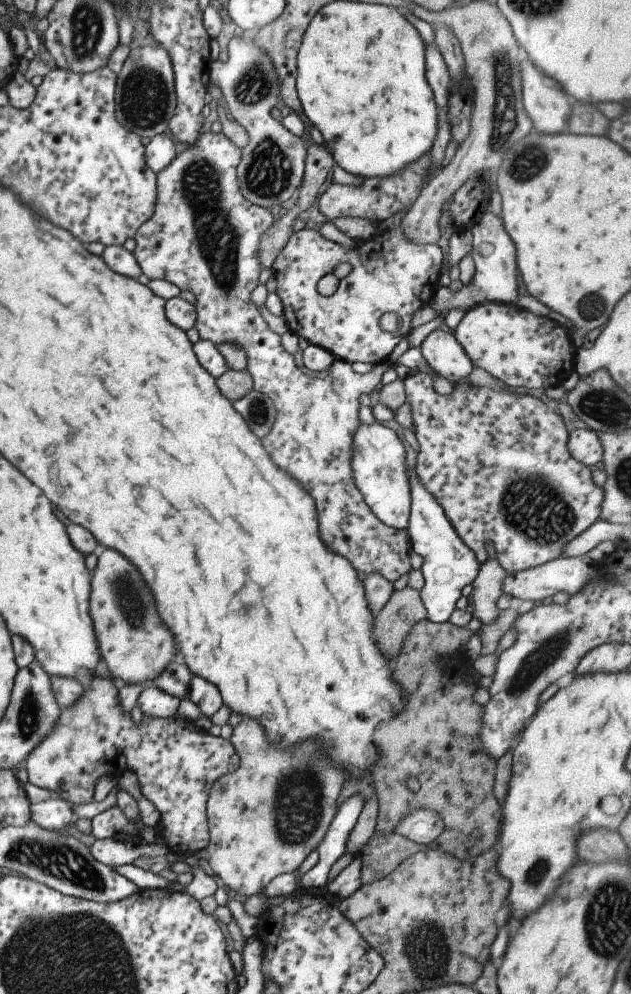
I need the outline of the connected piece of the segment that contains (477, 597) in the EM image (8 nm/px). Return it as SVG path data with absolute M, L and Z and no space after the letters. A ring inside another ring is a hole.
M490 552L489 558L480 567L478 578L472 583L470 595L471 614L478 618L484 626L492 624L499 616L499 609L496 606L498 598L502 596L502 584L506 578L506 570L500 566L495 554Z

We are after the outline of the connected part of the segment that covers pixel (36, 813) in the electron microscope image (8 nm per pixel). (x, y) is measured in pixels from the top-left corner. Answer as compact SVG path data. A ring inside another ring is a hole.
M50 798L30 806L30 814L35 824L50 830L66 830L72 820L72 808L67 799Z

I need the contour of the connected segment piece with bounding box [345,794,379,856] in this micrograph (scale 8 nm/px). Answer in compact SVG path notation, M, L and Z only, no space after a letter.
M376 794L375 797L368 799L366 805L362 808L356 826L352 828L352 832L348 836L345 853L357 855L364 844L369 844L370 838L374 835L378 811L379 800Z

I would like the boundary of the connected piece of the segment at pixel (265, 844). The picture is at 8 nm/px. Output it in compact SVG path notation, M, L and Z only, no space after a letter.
M244 718L236 728L233 728L229 741L240 758L240 766L238 766L238 770L221 776L220 782L214 783L211 788L210 796L207 800L207 818L209 822L209 843L206 848L208 851L207 860L210 868L212 868L212 872L222 878L222 882L228 888L231 888L232 894L240 894L244 898L250 898L250 896L258 894L260 890L264 890L276 876L286 874L286 872L294 873L300 864L320 846L330 828L330 823L335 819L336 808L338 808L338 796L340 796L342 784L346 780L346 774L344 774L344 770L340 766L332 764L326 758L326 752L322 750L322 746L318 746L318 742L314 742L314 738L310 738L310 742L302 742L302 746L290 746L286 750L284 748L274 748L268 742L268 738L266 738L266 730L262 730L258 720L254 720L254 718Z

